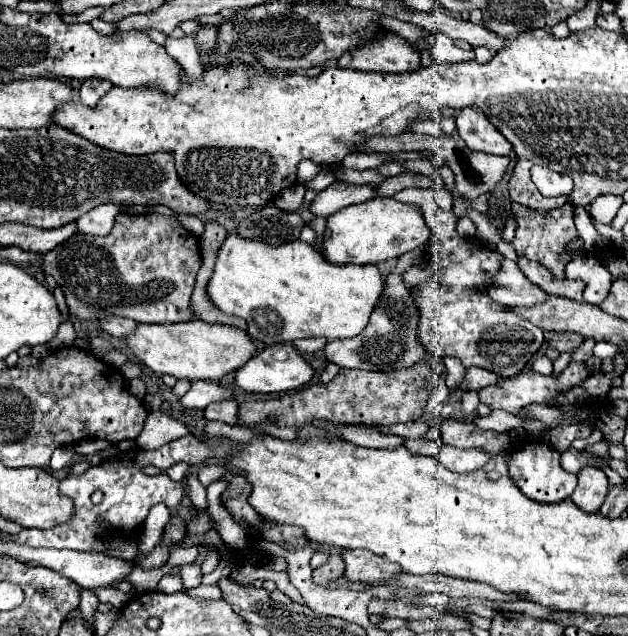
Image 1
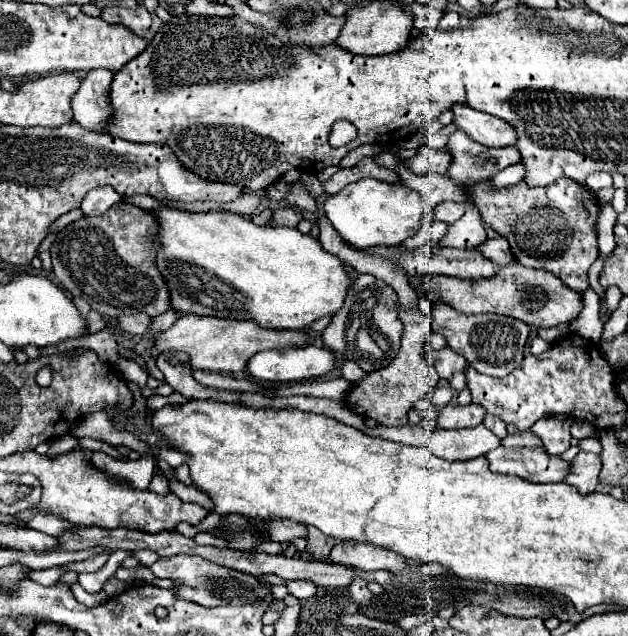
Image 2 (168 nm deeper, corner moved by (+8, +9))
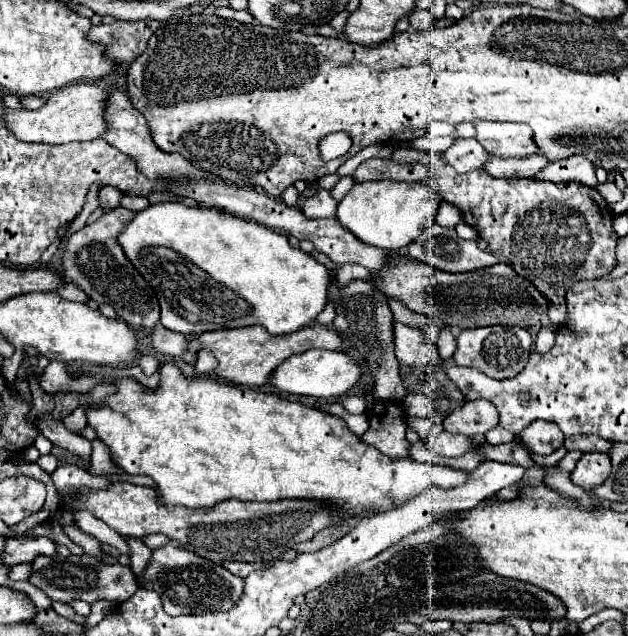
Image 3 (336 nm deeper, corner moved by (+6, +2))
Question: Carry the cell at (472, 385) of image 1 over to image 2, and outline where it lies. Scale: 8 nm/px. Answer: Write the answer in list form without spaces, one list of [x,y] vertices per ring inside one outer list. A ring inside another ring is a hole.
[[[426,342],[426,362],[432,364],[438,376],[446,380],[450,380],[454,372],[462,372],[464,368],[468,368],[468,362],[456,352],[452,352],[448,346],[442,350],[432,350],[430,342]]]

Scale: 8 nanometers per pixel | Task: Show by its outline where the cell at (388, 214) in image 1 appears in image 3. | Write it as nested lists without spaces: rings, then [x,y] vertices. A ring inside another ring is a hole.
[[[366,181],[354,183],[348,195],[338,203],[336,219],[354,233],[362,243],[380,249],[398,251],[414,243],[418,235],[436,221],[438,195],[422,183],[396,183],[396,181]]]

